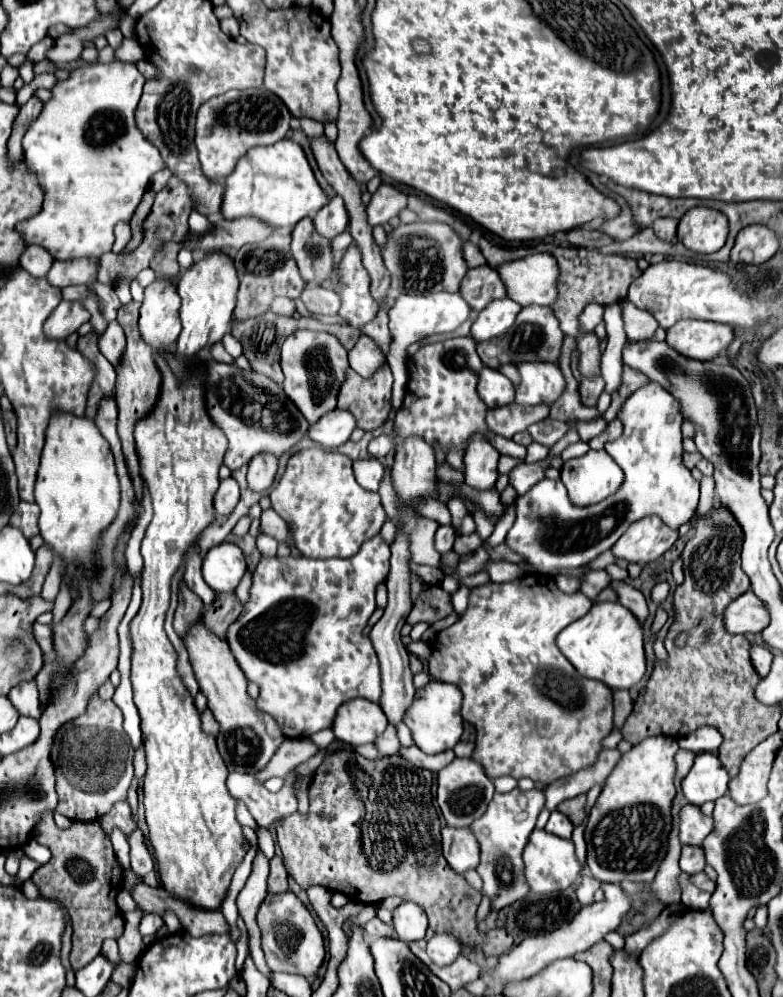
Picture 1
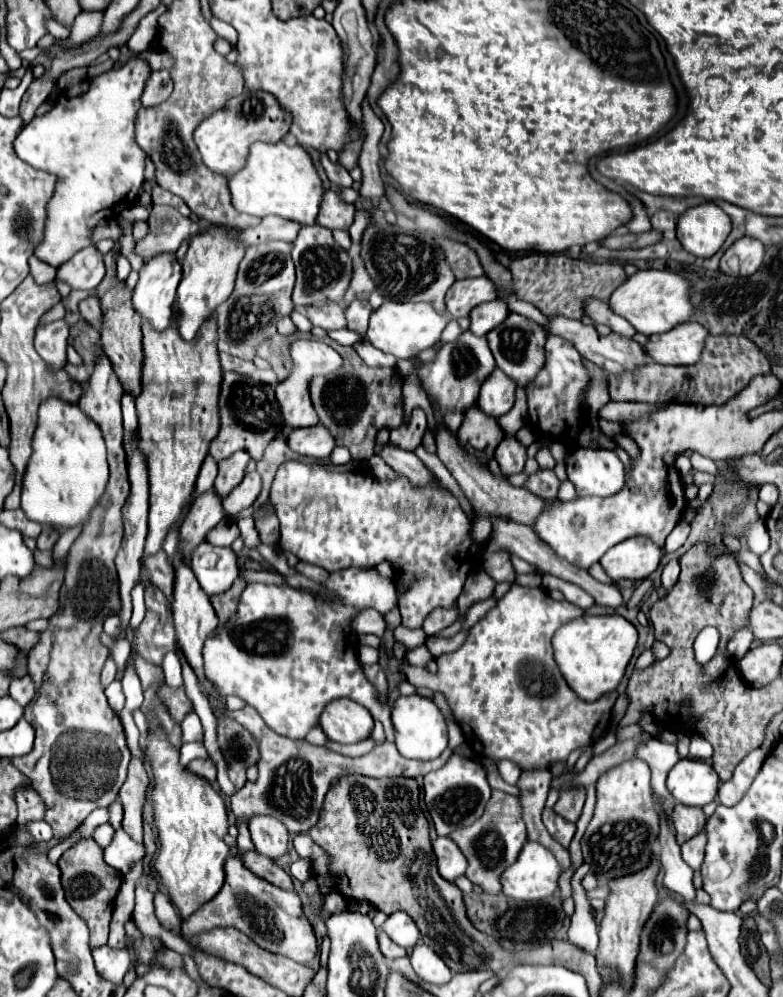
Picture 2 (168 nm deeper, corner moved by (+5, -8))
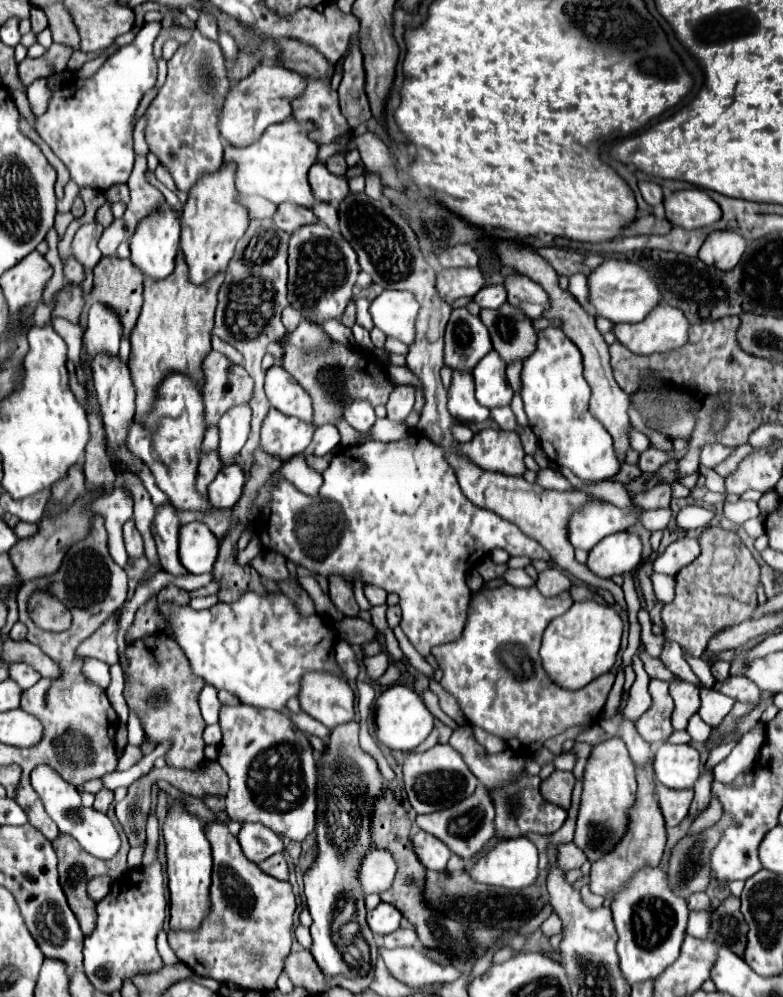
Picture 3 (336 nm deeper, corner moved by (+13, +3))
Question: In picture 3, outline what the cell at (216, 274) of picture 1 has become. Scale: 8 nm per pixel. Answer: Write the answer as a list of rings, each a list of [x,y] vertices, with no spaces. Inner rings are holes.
[[[226,164],[218,172],[202,176],[196,186],[188,194],[188,202],[184,204],[182,214],[182,236],[180,236],[180,250],[190,270],[192,284],[204,284],[218,272],[226,272],[232,252],[244,236],[248,228],[248,212],[240,204],[236,204],[236,188],[234,188],[234,166]]]

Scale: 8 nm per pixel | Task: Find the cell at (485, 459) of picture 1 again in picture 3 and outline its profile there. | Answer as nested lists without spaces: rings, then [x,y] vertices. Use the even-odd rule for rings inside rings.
[[[454,372],[454,380],[448,390],[448,410],[460,424],[484,422],[490,418],[490,410],[480,406],[474,398],[474,380],[470,372]]]

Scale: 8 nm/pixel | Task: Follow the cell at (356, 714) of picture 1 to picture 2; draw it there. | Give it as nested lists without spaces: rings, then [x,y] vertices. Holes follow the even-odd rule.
[[[334,699],[324,707],[320,727],[330,741],[356,743],[370,737],[374,721],[370,711],[352,699]]]

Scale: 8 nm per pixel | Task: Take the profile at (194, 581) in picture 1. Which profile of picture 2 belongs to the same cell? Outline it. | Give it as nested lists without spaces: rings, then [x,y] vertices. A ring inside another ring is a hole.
[[[210,489],[204,495],[200,495],[188,513],[188,519],[184,519],[182,527],[180,527],[180,547],[186,555],[186,559],[190,559],[192,549],[196,549],[206,533],[218,525],[218,521],[224,517],[224,509],[220,503],[220,495]]]

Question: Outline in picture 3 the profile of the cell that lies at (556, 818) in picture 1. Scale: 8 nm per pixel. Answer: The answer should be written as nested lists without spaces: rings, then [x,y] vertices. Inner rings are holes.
[[[522,776],[516,784],[510,784],[508,788],[492,790],[494,796],[494,808],[496,808],[496,834],[502,834],[506,838],[514,838],[514,836],[522,836],[526,832],[538,832],[538,834],[552,834],[556,832],[564,820],[566,820],[566,810],[550,804],[542,798],[540,790],[538,790],[538,776]]]

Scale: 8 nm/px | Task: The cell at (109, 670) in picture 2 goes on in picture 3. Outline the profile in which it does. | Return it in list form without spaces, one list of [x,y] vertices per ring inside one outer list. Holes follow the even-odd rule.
[[[110,616],[90,638],[86,638],[80,648],[78,654],[80,656],[90,656],[96,660],[102,660],[106,664],[116,664],[118,662],[118,652],[116,652],[116,618]]]

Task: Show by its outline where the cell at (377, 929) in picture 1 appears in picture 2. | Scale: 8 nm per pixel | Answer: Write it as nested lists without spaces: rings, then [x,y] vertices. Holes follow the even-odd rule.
[[[384,933],[378,935],[378,941],[380,941],[380,949],[382,949],[382,953],[384,953],[386,957],[400,957],[400,955],[402,955],[400,949],[398,949],[398,945],[392,943]]]

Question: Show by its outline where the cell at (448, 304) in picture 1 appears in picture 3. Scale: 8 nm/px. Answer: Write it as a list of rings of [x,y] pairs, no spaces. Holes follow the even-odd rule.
[[[384,290],[370,302],[374,326],[404,344],[412,344],[416,338],[418,310],[420,304],[414,300],[412,292],[402,290]]]

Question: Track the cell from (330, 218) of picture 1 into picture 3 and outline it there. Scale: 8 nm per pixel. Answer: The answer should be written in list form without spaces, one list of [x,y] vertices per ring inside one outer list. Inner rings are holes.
[[[316,162],[310,168],[308,182],[310,182],[314,198],[318,202],[340,204],[340,200],[344,200],[344,196],[348,196],[348,180],[330,174],[328,168],[324,164],[320,164],[320,162]]]

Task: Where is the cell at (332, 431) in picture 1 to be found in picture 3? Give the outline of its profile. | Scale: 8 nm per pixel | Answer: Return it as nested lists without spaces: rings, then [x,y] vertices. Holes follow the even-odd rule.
[[[272,408],[262,424],[262,448],[278,458],[290,460],[310,446],[314,430],[312,424],[298,418],[286,418]]]

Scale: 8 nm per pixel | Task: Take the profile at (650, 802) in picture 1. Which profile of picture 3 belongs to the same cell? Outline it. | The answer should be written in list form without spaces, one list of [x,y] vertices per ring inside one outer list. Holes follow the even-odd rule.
[[[620,736],[600,742],[592,748],[584,770],[584,788],[580,800],[580,812],[576,820],[574,844],[588,856],[590,862],[608,854],[626,834],[628,812],[636,800],[636,772],[634,762],[628,756],[626,744]]]

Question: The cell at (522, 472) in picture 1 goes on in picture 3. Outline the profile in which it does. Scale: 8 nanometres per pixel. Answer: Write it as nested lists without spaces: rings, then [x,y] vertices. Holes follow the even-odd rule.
[[[552,468],[540,470],[536,474],[536,484],[540,484],[542,488],[548,488],[548,490],[572,490],[570,482],[560,472],[554,472]]]

